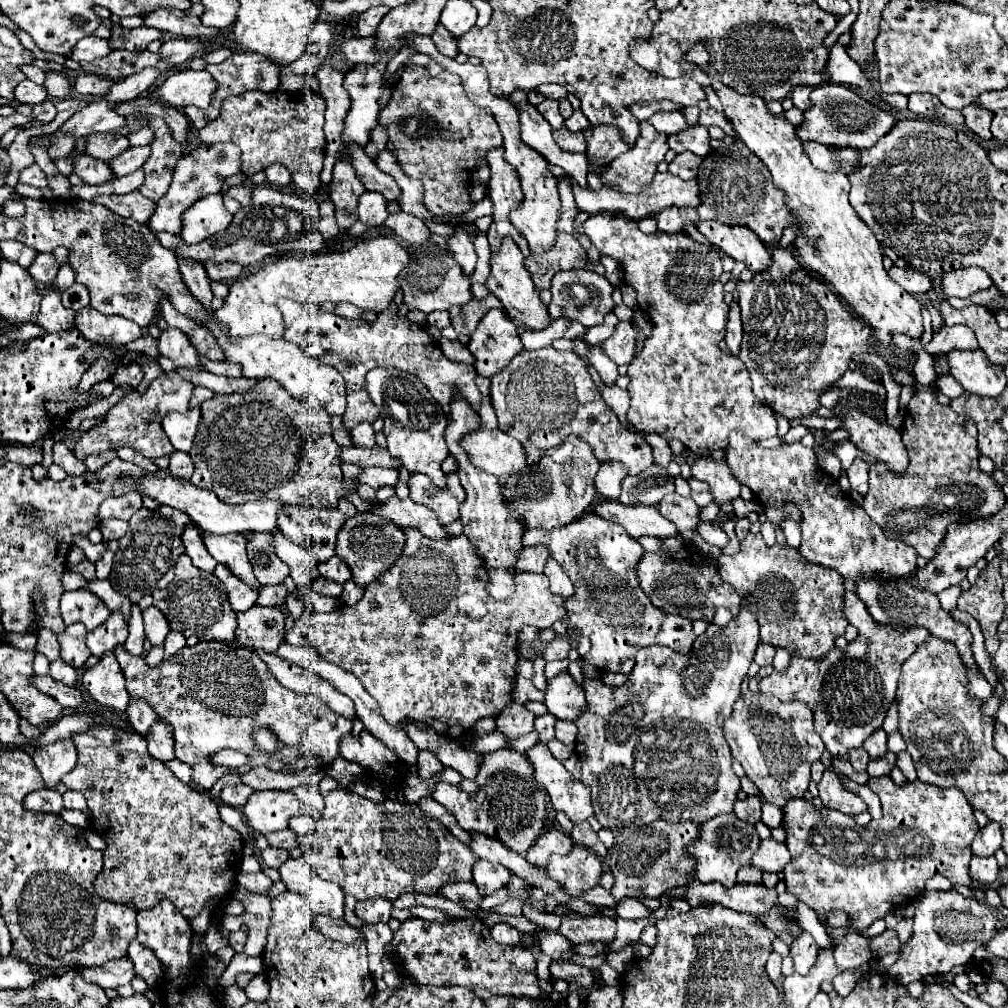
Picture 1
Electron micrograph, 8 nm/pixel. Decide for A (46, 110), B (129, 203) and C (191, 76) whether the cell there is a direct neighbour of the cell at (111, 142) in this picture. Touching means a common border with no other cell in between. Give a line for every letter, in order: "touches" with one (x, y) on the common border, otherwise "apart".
A: apart
B: apart
C: apart

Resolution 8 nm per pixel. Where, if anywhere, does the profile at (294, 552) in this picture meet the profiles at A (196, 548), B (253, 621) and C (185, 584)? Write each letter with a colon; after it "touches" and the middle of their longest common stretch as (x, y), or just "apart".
A: apart
B: apart
C: apart

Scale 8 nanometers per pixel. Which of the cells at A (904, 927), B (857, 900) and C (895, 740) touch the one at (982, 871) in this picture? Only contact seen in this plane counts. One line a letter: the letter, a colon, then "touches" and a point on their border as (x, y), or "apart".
A: apart
B: touches (968, 870)
C: apart

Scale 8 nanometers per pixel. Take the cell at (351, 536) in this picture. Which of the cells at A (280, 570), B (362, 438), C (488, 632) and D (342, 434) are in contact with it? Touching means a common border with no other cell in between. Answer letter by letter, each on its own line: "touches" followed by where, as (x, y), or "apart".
A: apart
B: apart
C: touches (393, 563)
D: apart

